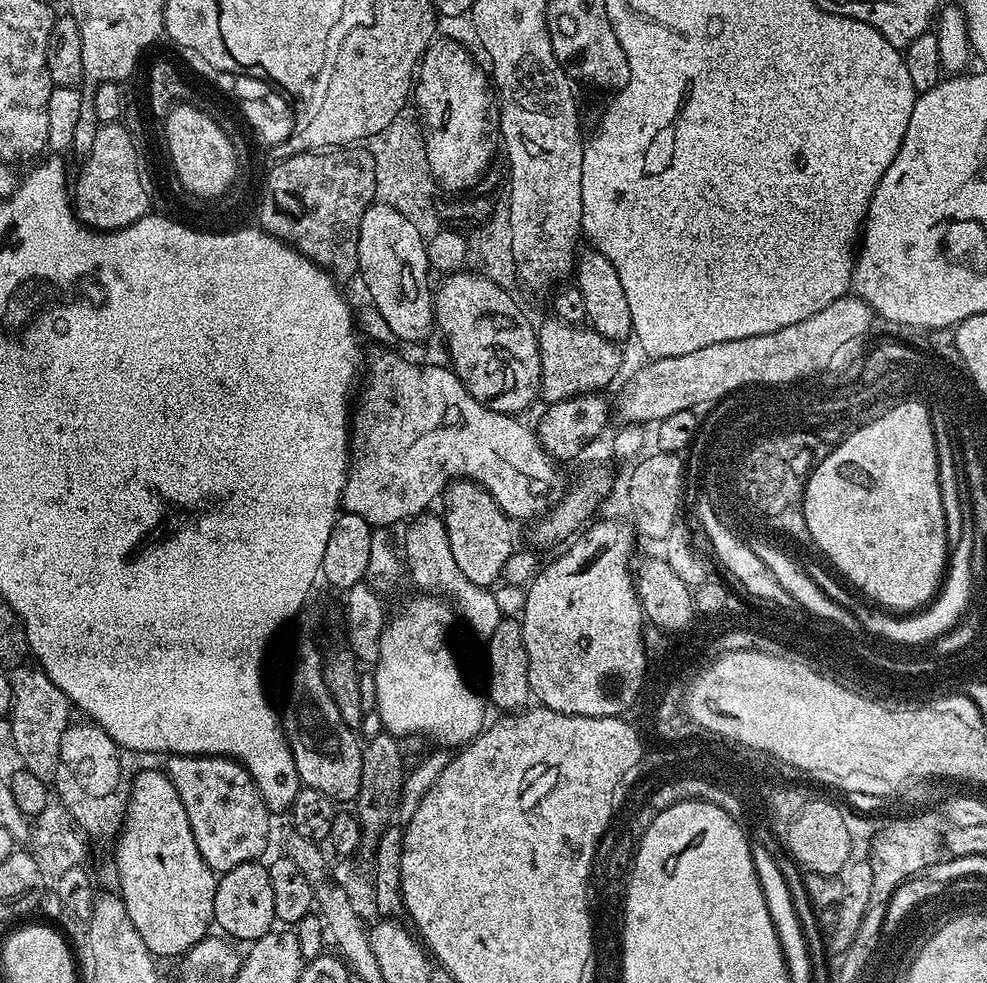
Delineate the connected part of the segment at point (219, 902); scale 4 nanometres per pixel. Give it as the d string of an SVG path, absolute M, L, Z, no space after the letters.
M251 860L242 866L234 866L234 870L223 873L217 879L212 919L215 927L220 927L219 931L225 937L236 942L251 942L273 931L277 923L274 889L270 887L270 874L263 863Z

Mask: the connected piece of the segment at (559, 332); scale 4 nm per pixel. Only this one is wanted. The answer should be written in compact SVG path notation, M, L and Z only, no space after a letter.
M548 318L543 321L544 325L539 325L538 328L538 339L540 341L540 390L539 395L541 397L545 396L545 401L548 404L554 404L560 400L574 399L575 396L583 396L585 393L595 393L597 390L604 390L608 383L615 378L620 372L620 348L621 345L615 340L607 340L602 338L602 334L598 334L591 326L577 326L575 324L567 324L562 319L559 318Z

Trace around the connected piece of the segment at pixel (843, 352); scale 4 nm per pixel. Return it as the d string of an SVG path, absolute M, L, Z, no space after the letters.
M849 294L831 300L830 306L822 306L818 314L804 316L802 322L777 332L718 342L681 356L651 359L631 376L621 388L616 402L613 401L615 419L617 416L625 425L647 426L662 418L670 418L670 414L678 414L678 410L684 410L684 405L719 396L728 388L736 388L736 384L744 384L744 381L789 380L802 372L827 372L841 358L853 355L854 350L850 347L871 330L872 320L871 306L859 296Z

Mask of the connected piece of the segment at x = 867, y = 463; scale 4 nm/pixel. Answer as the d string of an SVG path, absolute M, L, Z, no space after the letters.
M904 404L904 408L859 425L809 473L804 485L803 511L807 534L812 535L821 554L833 565L828 564L853 589L861 588L869 601L900 614L925 607L944 579L950 553L931 414L916 408L916 404Z

